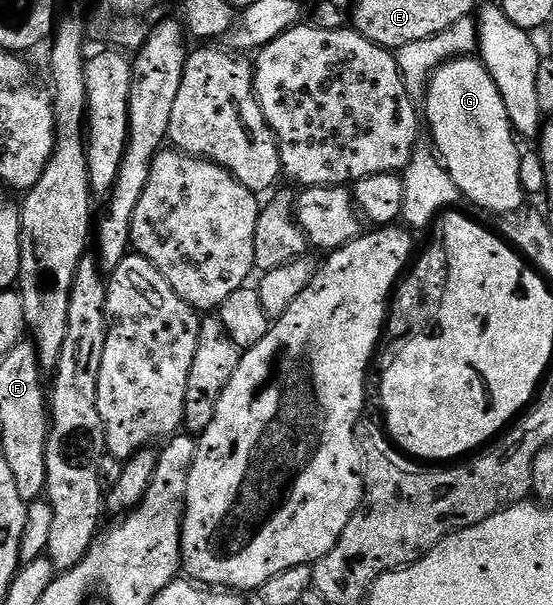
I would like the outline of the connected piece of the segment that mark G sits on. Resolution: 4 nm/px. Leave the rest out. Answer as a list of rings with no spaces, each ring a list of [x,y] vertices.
[[[459,57],[435,69],[426,86],[425,101],[424,121],[430,124],[433,148],[461,196],[497,215],[521,210],[522,153],[508,111],[504,111],[504,99],[500,99],[500,91],[481,60]]]

